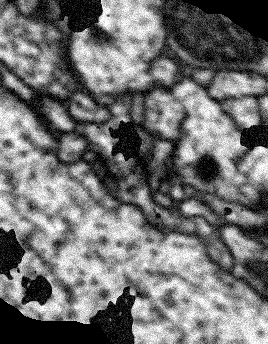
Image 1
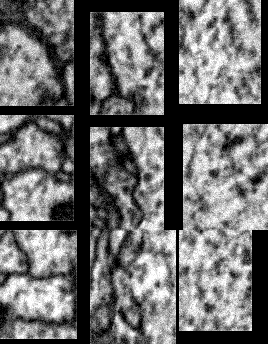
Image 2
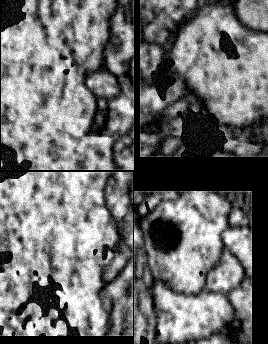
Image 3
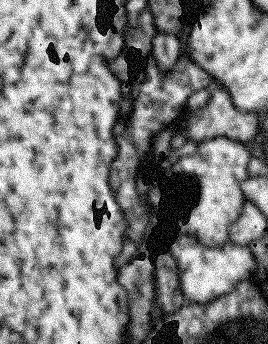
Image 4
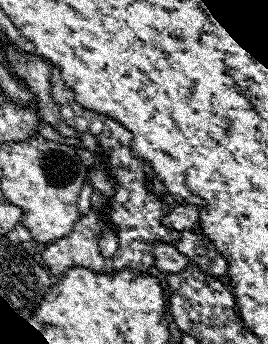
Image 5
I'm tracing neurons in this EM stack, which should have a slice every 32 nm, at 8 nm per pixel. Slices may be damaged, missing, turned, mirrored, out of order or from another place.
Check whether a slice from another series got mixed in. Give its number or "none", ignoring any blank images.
none

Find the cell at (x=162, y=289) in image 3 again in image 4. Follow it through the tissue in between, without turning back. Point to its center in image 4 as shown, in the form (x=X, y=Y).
(x=205, y=273)

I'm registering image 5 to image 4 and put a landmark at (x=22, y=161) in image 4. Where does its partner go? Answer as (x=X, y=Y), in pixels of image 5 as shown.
(x=196, y=77)

